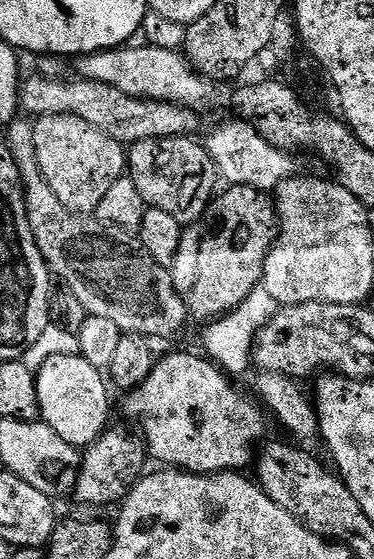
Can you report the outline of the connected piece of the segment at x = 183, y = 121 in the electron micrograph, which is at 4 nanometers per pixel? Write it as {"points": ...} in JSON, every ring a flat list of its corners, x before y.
{"points":[[40,74,26,75,21,81,20,111,29,118,83,118,83,122,95,126,95,130,103,130,103,134,115,138,122,146,140,140,168,140,174,136,192,137,193,131,197,128,198,113,194,109,158,100,131,98,123,94,123,90,115,90,115,86,107,86,103,82,91,82,80,78,65,79]]}

